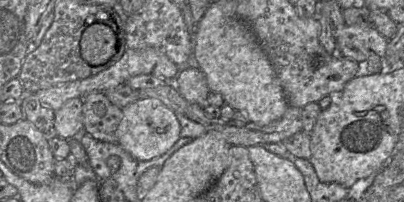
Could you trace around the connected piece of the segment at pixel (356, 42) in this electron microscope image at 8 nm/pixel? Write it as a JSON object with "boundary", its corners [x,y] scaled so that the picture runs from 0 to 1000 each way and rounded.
{"boundary":[[[854,124],[827,158],[834,267],[891,307],[918,277],[948,287],[960,198],[923,134]]]}

